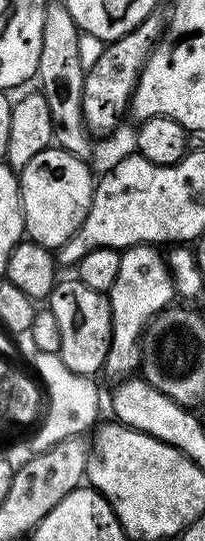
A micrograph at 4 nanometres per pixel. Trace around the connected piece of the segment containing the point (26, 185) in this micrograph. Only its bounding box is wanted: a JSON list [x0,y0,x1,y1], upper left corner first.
[19,147,95,250]

